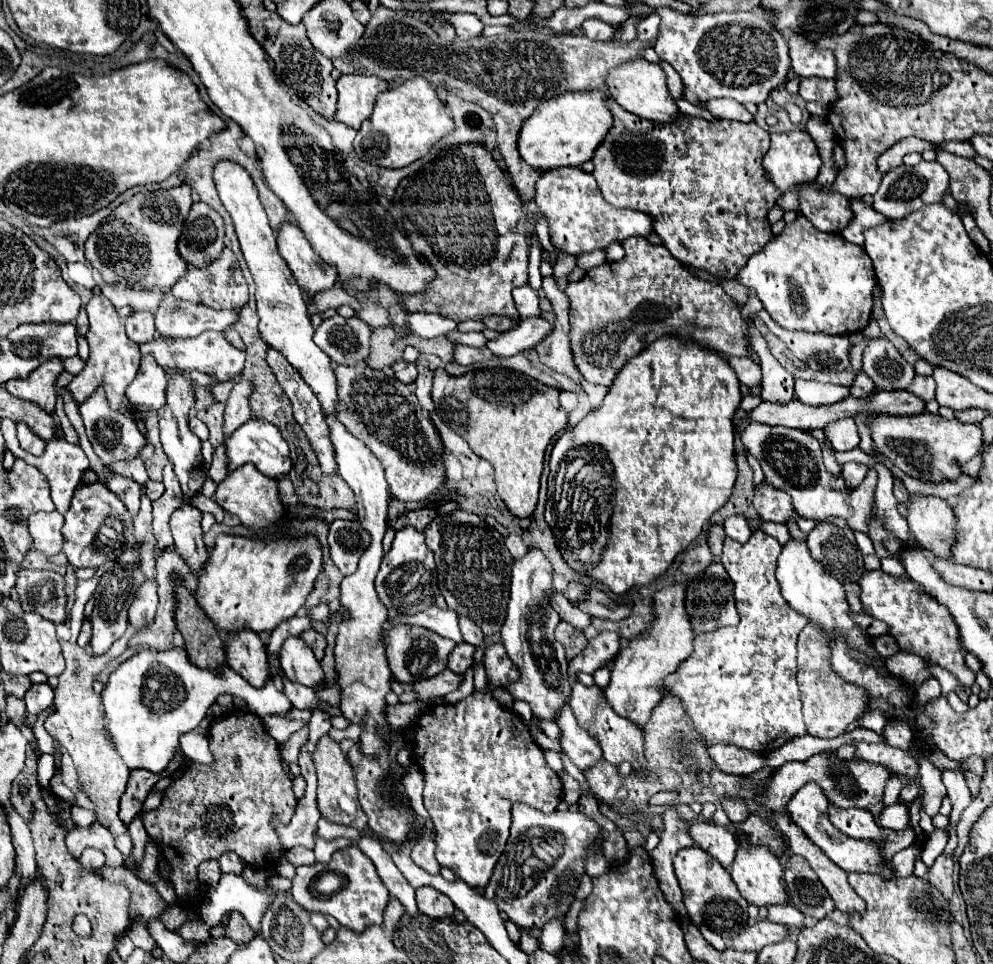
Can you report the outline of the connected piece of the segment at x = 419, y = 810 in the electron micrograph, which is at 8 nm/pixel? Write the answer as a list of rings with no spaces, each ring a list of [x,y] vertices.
[[[411,766],[411,770],[403,776],[403,786],[405,786],[405,792],[409,796],[409,802],[411,802],[411,808],[415,810],[417,816],[421,816],[423,820],[429,818],[425,806],[423,806],[423,776],[421,776],[421,770],[417,766]]]

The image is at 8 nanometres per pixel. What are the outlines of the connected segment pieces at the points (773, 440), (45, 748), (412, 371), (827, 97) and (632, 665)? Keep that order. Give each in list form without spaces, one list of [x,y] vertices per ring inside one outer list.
[[[749,424],[747,430],[741,434],[741,440],[745,448],[757,460],[761,460],[765,480],[769,480],[769,484],[785,490],[791,496],[791,504],[799,516],[811,518],[815,522],[823,522],[829,516],[841,516],[847,520],[849,528],[867,534],[867,520],[871,514],[873,492],[877,486],[877,472],[873,468],[869,468],[859,488],[849,490],[841,474],[829,476],[829,472],[823,466],[819,440],[805,434],[803,430],[769,424]]]
[[[47,708],[47,710],[44,710],[43,712],[41,712],[41,714],[37,715],[34,718],[32,723],[32,731],[38,742],[40,751],[46,754],[53,755],[56,753],[54,740],[43,726],[46,717],[49,715],[49,712],[51,712],[51,708]]]
[[[405,360],[395,362],[395,364],[393,364],[393,372],[395,372],[395,378],[397,378],[399,382],[403,382],[403,384],[411,384],[411,382],[415,382],[415,378],[417,378],[417,368],[415,368],[415,364],[405,362]]]
[[[799,78],[799,94],[803,100],[815,100],[815,102],[825,102],[833,104],[837,100],[837,90],[835,82],[827,78]]]
[[[689,580],[681,582],[681,584],[671,584],[661,588],[659,592],[653,594],[653,622],[651,626],[641,632],[637,638],[631,638],[629,642],[625,642],[623,650],[617,654],[615,662],[613,662],[613,670],[611,670],[611,682],[605,688],[605,698],[607,702],[613,706],[615,712],[621,712],[623,718],[635,722],[637,726],[645,726],[645,722],[651,718],[653,708],[661,702],[661,684],[665,680],[665,676],[669,676],[671,672],[677,670],[677,666],[691,656],[693,652],[693,628],[689,622],[689,614],[685,610],[685,592],[687,592],[687,584]]]

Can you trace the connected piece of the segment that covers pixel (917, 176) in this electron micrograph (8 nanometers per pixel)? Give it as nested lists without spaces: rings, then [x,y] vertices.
[[[921,160],[917,166],[899,166],[883,176],[879,190],[873,194],[873,208],[889,220],[905,218],[907,214],[927,204],[941,202],[941,196],[947,190],[947,186],[949,186],[949,174],[939,162]]]

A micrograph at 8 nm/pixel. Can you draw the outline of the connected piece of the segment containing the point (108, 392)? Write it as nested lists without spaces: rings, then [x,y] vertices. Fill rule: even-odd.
[[[97,294],[91,298],[91,302],[87,304],[87,314],[89,314],[89,330],[87,330],[87,342],[91,346],[91,354],[87,360],[87,366],[83,372],[79,372],[71,384],[67,386],[67,390],[71,392],[75,404],[81,404],[83,400],[87,400],[99,386],[103,386],[107,402],[113,410],[123,412],[125,416],[129,416],[131,420],[145,420],[141,406],[133,406],[131,402],[127,402],[125,396],[125,388],[127,388],[127,376],[135,376],[139,370],[139,360],[141,360],[141,352],[139,346],[133,344],[127,334],[125,334],[125,326],[123,320],[117,316],[113,304],[103,296]]]

